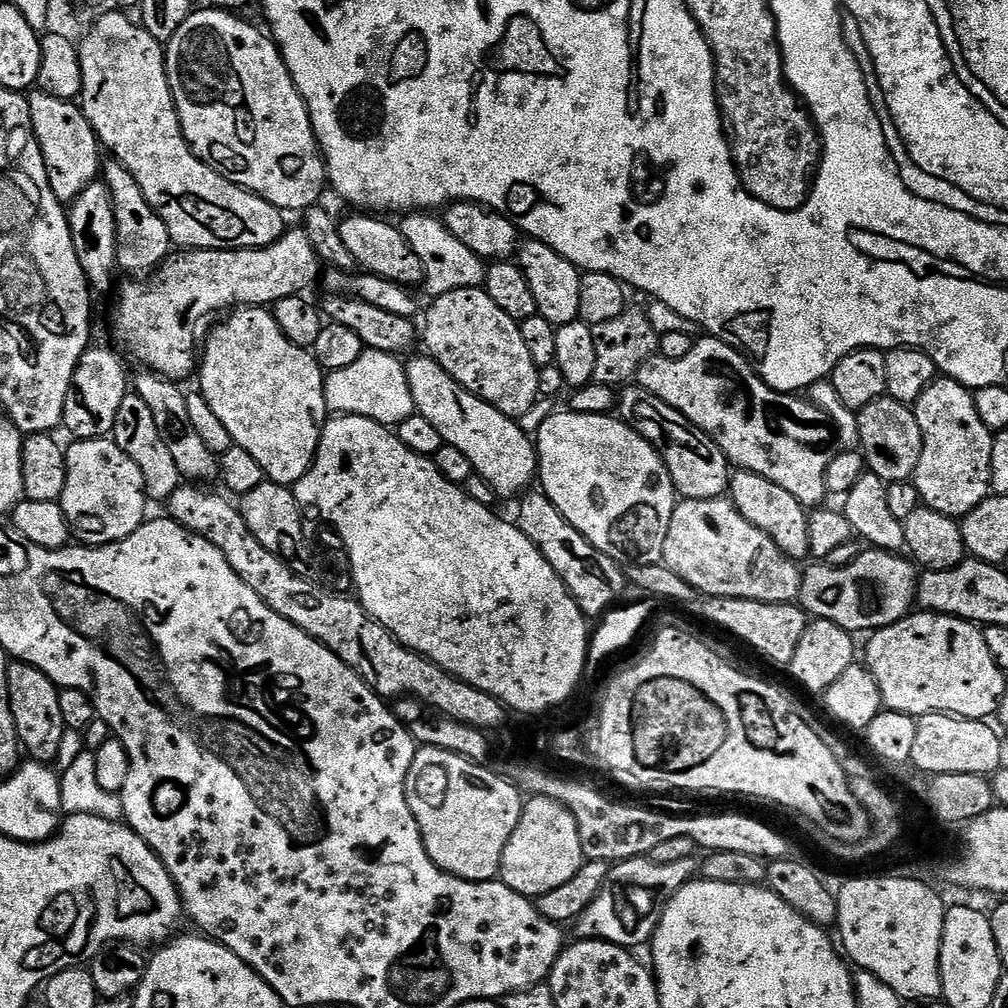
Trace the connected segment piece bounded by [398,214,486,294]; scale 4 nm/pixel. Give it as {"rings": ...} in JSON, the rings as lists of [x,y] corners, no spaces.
{"rings":[[[408,214],[399,221],[400,233],[406,238],[410,250],[418,254],[418,262],[424,271],[423,283],[428,284],[432,294],[462,290],[463,288],[479,288],[486,280],[486,264],[474,250],[470,250],[450,230],[444,226],[443,219],[436,220],[432,214]]]}

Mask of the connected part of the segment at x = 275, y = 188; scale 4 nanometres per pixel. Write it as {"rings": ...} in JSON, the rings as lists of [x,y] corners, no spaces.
{"rings":[[[215,6],[204,8],[201,12],[200,9],[193,10],[186,18],[186,22],[173,34],[172,39],[167,41],[164,53],[166,74],[184,137],[192,148],[193,154],[206,166],[213,168],[219,176],[226,178],[232,184],[237,184],[239,188],[245,188],[247,192],[260,196],[285,213],[297,212],[300,214],[321,203],[320,195],[323,194],[324,188],[326,192],[326,185],[328,184],[328,167],[324,165],[324,155],[320,152],[320,144],[316,141],[314,126],[306,102],[302,98],[302,94],[298,94],[298,90],[290,78],[290,70],[286,66],[286,62],[280,57],[280,50],[276,41],[269,38],[265,33],[264,37],[256,27],[255,23],[242,20],[239,16],[234,16],[232,13]]]}

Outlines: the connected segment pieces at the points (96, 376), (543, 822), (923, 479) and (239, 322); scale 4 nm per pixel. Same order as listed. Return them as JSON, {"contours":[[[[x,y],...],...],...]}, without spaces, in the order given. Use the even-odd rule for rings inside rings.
{"contours":[[[[89,347],[74,370],[72,385],[66,394],[63,427],[68,427],[69,434],[76,440],[107,437],[118,418],[118,406],[122,406],[122,398],[129,392],[130,380],[128,384],[123,362],[108,348]]],[[[533,796],[525,803],[518,826],[510,834],[510,842],[506,842],[499,879],[515,892],[539,898],[550,890],[558,890],[558,886],[566,886],[585,862],[580,826],[574,814],[554,798]]],[[[937,379],[916,399],[914,411],[922,430],[922,458],[918,458],[918,470],[914,483],[923,507],[932,508],[938,514],[953,518],[969,516],[990,495],[990,454],[994,433],[978,418],[975,395],[963,388],[957,380]]],[[[240,306],[229,316],[232,317],[221,328],[213,330],[204,348],[204,360],[202,356],[199,361],[199,395],[218,414],[218,422],[226,426],[233,445],[246,450],[262,466],[271,483],[294,486],[312,468],[320,445],[321,425],[330,416],[324,393],[326,373],[309,349],[300,348],[282,334],[267,307]]]]}

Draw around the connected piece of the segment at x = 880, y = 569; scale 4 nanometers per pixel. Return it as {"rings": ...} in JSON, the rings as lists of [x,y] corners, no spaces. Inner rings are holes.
{"rings":[[[864,550],[854,563],[846,566],[834,566],[827,562],[809,563],[809,568],[805,567],[800,577],[799,607],[803,608],[809,617],[829,620],[853,634],[868,634],[873,630],[888,628],[913,611],[914,601],[918,596],[918,572],[915,572],[917,569],[911,559],[903,560],[902,557],[903,555],[894,552]]]}

